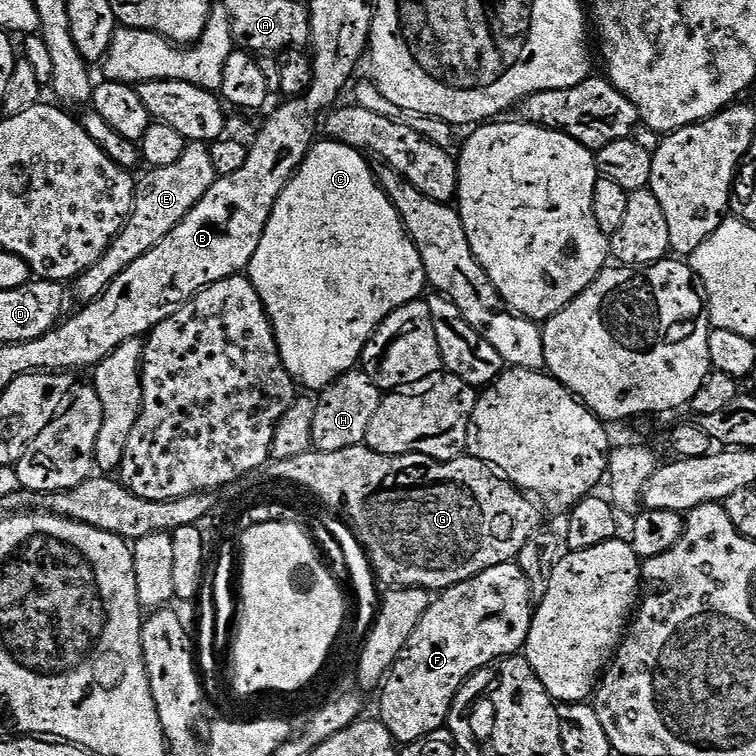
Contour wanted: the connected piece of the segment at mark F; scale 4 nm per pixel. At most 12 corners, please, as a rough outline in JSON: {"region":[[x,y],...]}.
{"region":[[516,562],[443,589],[379,689],[397,745],[441,731],[460,687],[515,656]]}

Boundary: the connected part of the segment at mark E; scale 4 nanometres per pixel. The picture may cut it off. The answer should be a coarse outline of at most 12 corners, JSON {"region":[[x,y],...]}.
{"region":[[208,144],[139,177],[132,213],[76,277],[81,305],[154,250],[218,179]]}

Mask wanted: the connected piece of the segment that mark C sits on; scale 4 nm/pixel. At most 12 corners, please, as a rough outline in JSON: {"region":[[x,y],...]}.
{"region":[[313,143],[246,275],[323,392],[425,295],[361,149]]}

